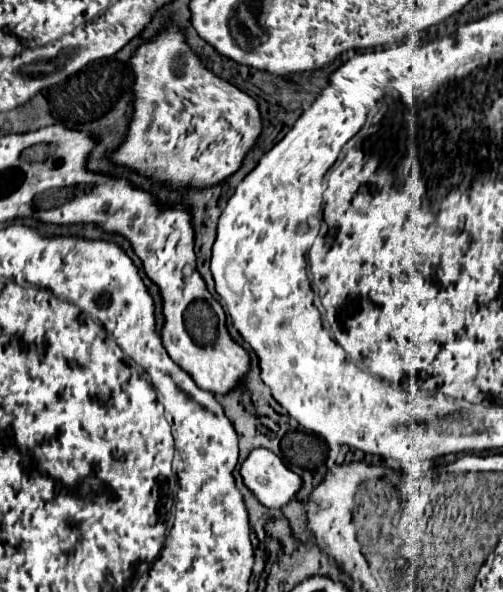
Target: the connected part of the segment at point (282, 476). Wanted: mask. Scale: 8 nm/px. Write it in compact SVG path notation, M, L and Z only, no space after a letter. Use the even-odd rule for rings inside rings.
M266 448L252 450L242 464L240 474L244 484L266 508L286 506L302 488L302 478L288 470L282 460Z

